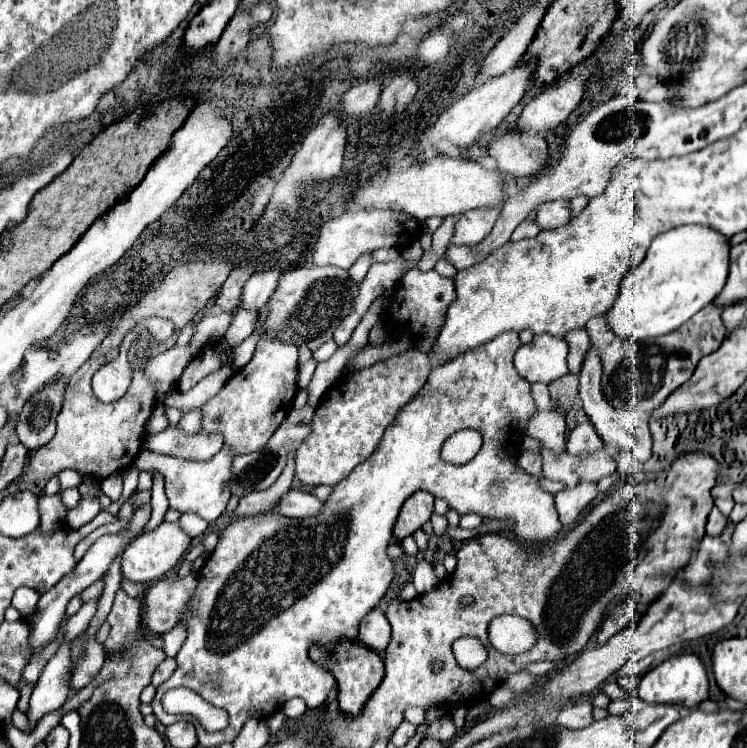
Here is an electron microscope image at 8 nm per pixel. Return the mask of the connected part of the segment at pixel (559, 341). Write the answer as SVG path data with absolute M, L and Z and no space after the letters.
M551 334L533 336L529 344L519 346L513 356L513 366L521 378L527 382L543 382L549 384L567 370L567 344L563 338L555 338Z

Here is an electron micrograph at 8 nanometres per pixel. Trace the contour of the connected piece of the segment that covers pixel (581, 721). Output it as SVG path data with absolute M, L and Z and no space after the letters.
M577 702L573 706L565 706L559 716L557 716L557 726L563 726L563 728L571 728L571 730L577 730L577 728L585 728L593 722L593 716L591 716L591 702Z

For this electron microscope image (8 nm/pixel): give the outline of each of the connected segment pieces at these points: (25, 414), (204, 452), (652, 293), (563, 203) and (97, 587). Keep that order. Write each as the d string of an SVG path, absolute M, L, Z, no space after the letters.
M63 382L37 392L21 410L17 434L27 450L45 446L55 436L55 422L63 400Z
M169 426L159 434L145 438L145 450L183 460L211 460L223 446L223 434L185 434L177 426Z
M703 224L681 226L659 234L641 266L631 268L613 308L605 314L611 330L621 338L645 340L677 330L713 302L729 276L729 238Z
M567 200L545 202L543 206L537 208L535 222L539 224L541 230L551 230L551 228L565 226L569 222L569 202Z
M103 578L94 582L91 586L86 588L81 594L81 599L84 603L89 602L90 600L94 600L99 598L102 594L104 588L104 580Z

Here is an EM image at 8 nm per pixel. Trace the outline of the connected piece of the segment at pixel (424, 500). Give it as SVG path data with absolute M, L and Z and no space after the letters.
M415 492L411 498L407 498L393 528L393 536L397 540L403 540L411 536L417 528L421 528L433 512L433 500L435 498L427 492Z

